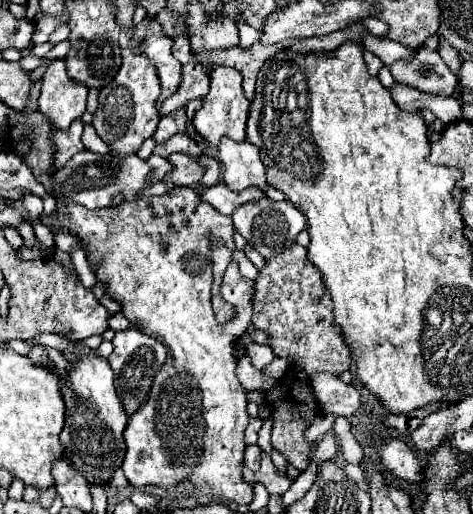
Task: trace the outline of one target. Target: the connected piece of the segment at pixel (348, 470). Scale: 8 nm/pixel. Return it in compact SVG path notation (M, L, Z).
M348 464L343 467L343 470L346 473L347 477L356 482L360 489L366 492L368 491L368 481L366 481L364 473L358 464Z

